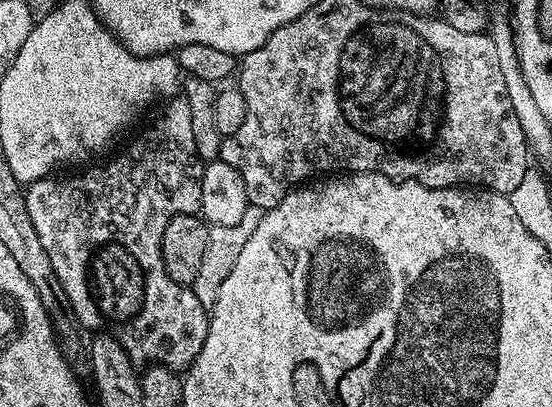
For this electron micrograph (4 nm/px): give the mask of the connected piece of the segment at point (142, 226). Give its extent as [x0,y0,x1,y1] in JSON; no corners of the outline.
[24,98,210,373]

